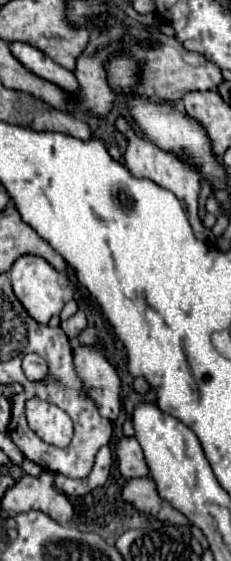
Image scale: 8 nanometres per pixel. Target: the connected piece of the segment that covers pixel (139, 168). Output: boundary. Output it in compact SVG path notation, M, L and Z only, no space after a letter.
M123 118L117 120L117 128L129 136L129 146L127 146L127 152L125 152L125 166L127 170L135 176L135 178L147 178L151 182L155 182L157 186L173 192L181 204L185 204L185 210L187 210L187 216L189 216L189 222L195 230L195 236L203 242L211 242L213 240L213 234L211 230L207 230L203 224L201 224L201 218L199 218L199 212L197 212L197 198L199 198L199 188L201 188L201 176L197 174L195 168L191 168L189 164L183 164L179 158L171 156L169 152L163 152L159 150L155 144L151 144L149 140L137 136Z

